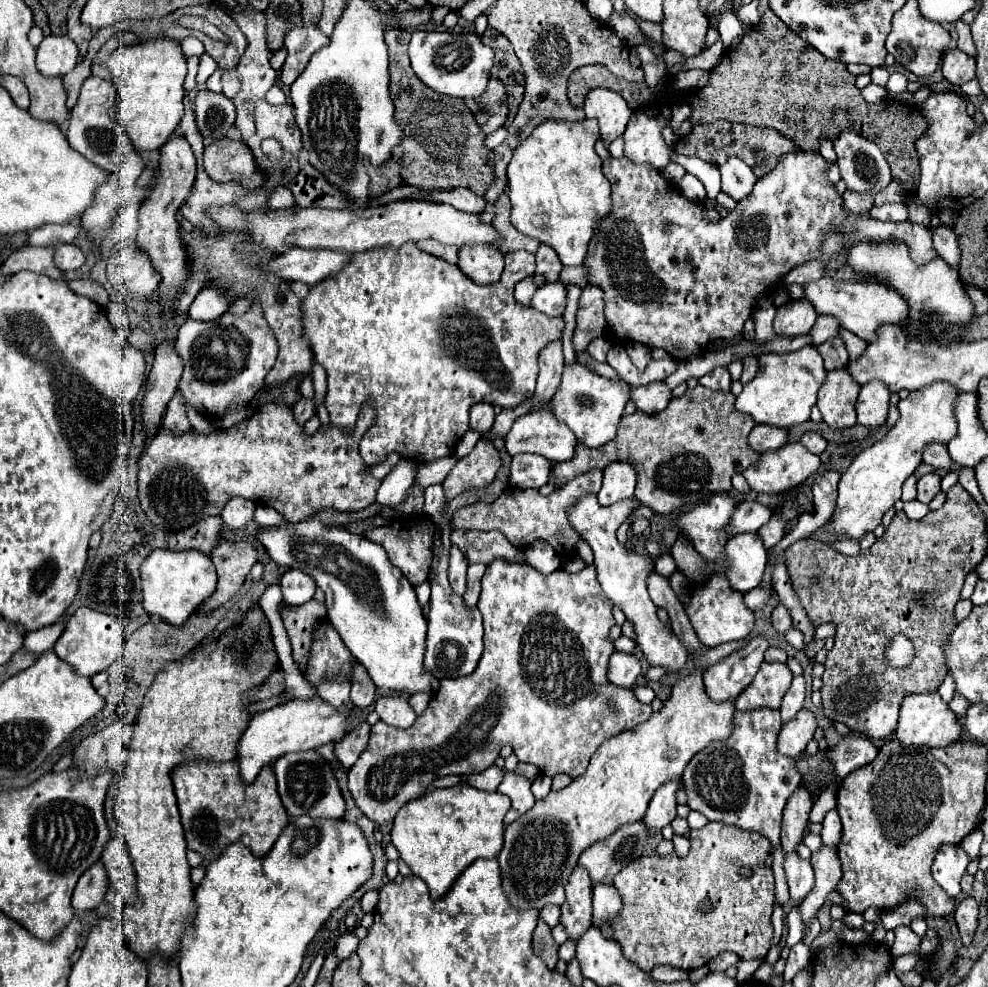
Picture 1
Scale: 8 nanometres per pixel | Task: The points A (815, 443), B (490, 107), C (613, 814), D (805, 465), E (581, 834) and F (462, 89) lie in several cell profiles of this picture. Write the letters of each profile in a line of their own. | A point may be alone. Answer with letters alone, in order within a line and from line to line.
A
B
C E
D
F

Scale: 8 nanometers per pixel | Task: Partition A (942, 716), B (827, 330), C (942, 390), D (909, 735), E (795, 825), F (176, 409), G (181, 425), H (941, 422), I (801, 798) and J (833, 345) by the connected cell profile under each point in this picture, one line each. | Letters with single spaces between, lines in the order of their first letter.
A D
B
C H
E I
F G
J

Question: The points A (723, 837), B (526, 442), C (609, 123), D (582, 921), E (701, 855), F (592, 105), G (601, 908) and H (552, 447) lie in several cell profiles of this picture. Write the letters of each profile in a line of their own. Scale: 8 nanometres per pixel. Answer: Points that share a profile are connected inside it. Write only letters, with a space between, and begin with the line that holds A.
A E
B H
C F
D
G

